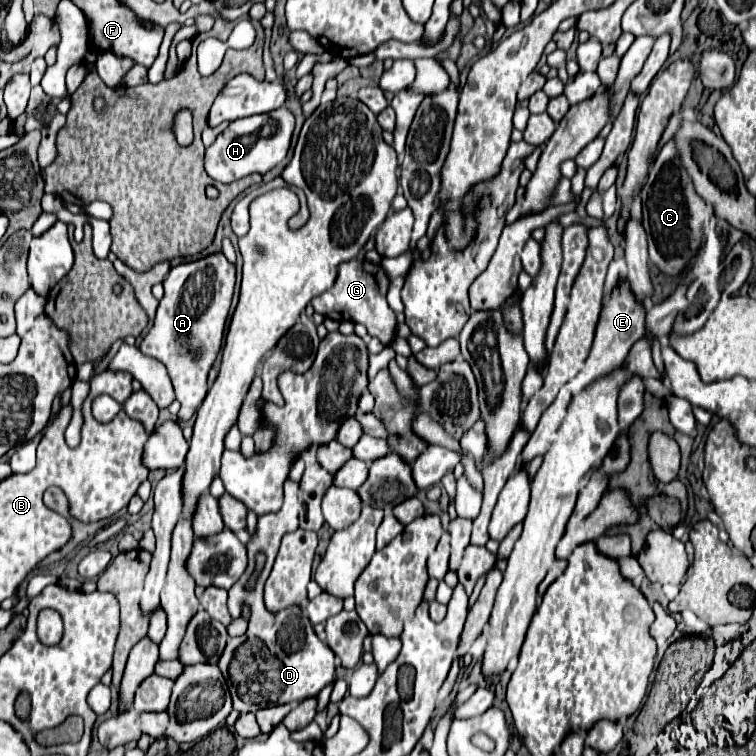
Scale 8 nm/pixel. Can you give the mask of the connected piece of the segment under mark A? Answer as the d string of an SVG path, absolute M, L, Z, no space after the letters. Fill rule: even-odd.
M212 253L200 261L180 263L172 267L164 279L164 297L160 299L156 321L142 339L140 351L166 365L176 399L182 403L178 419L190 419L206 397L206 377L222 345L234 281L236 265L230 263L222 253ZM198 349L202 351L202 357L200 361L194 361L194 351Z

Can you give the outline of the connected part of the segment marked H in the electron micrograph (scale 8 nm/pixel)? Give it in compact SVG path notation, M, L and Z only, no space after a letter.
M280 107L280 109L274 109L264 115L252 115L246 119L232 121L218 135L214 145L210 145L206 149L206 159L204 159L206 173L214 181L220 181L220 183L232 183L250 173L260 173L260 175L268 173L288 155L294 125L296 125L296 121L288 107Z

